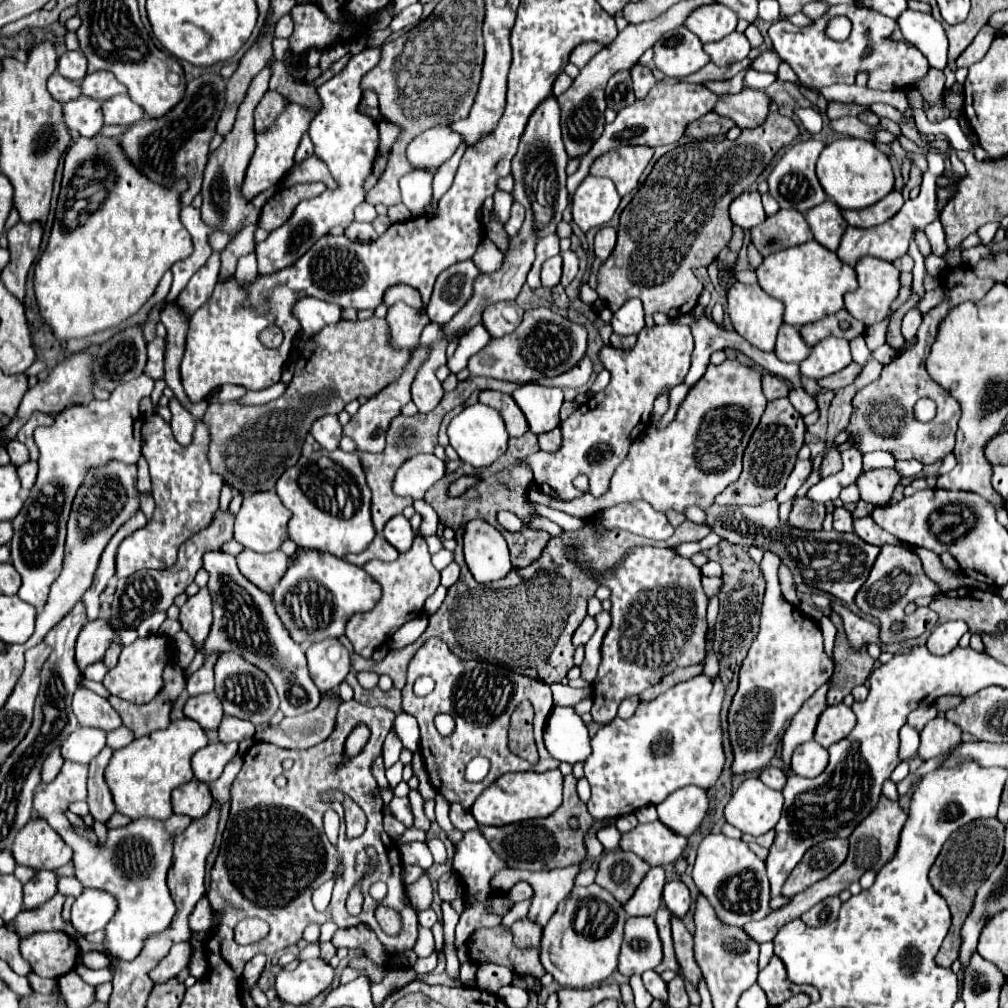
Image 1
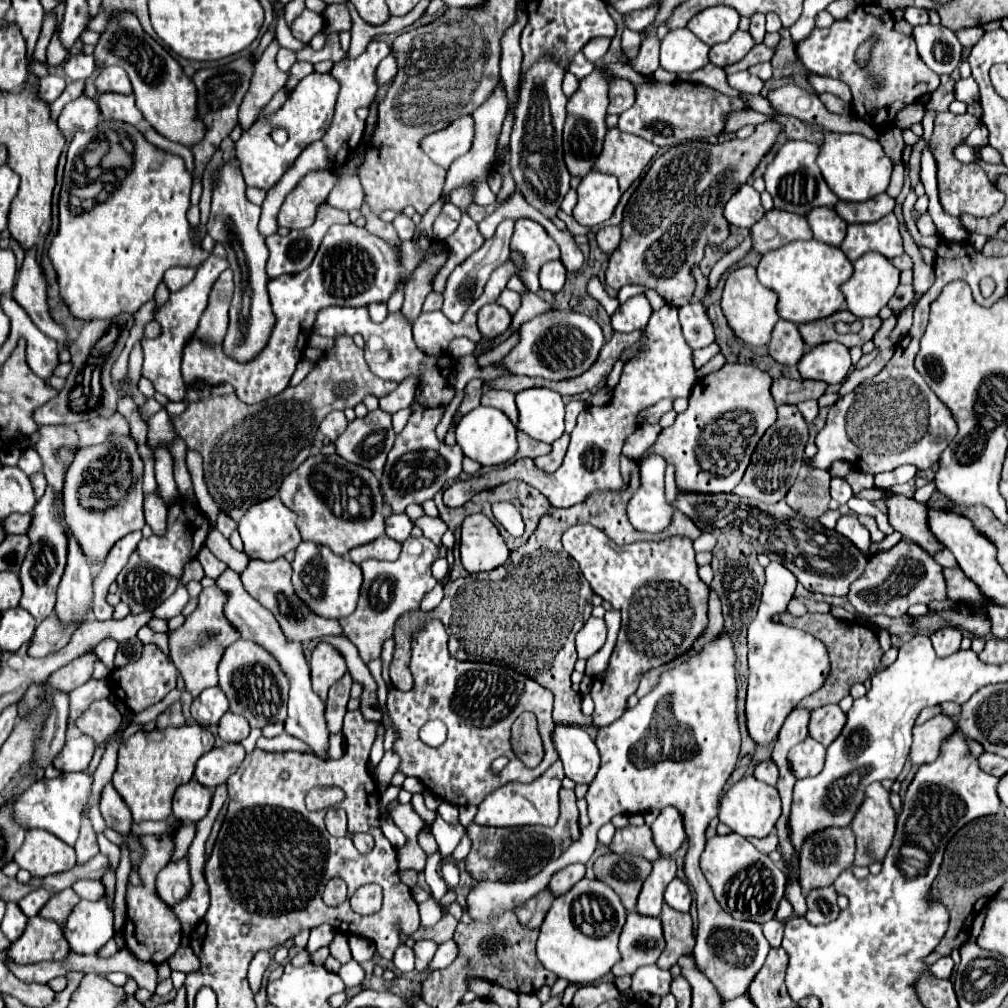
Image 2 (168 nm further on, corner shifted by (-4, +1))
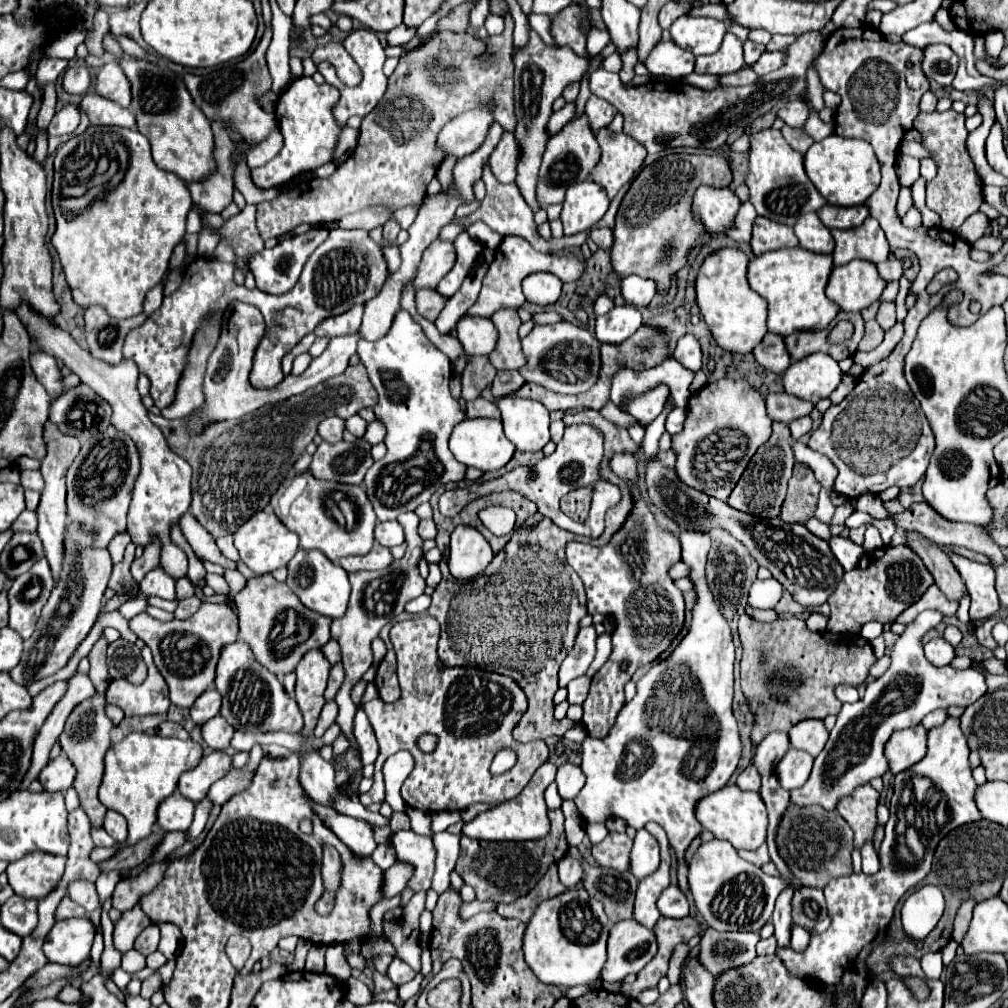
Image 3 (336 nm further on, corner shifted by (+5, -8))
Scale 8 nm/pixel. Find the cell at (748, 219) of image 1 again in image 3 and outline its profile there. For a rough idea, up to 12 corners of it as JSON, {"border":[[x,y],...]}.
{"border":[[702,185],[692,215],[708,233],[734,221],[740,199],[730,189]]}

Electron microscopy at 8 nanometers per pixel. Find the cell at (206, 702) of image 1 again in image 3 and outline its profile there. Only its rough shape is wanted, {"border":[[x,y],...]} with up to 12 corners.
{"border":[[212,687],[192,705],[196,725],[220,713],[220,693]]}

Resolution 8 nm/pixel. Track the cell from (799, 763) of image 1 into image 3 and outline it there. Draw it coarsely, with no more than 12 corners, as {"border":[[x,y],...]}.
{"border":[[800,749],[776,765],[786,791],[802,787],[810,777],[812,757]]}

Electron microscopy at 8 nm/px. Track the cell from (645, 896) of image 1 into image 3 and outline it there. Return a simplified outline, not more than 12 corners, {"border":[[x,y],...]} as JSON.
{"border":[[648,823],[660,843],[662,863],[640,881],[634,919],[652,929],[660,919],[660,893],[670,885],[670,845],[658,823]]}

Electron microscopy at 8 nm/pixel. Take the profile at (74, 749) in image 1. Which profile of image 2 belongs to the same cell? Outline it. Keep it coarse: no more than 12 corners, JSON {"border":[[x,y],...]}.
{"border":[[91,736],[65,742],[53,764],[61,772],[87,770],[97,744]]}

